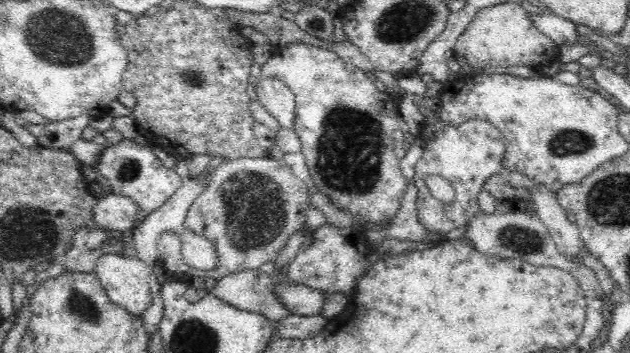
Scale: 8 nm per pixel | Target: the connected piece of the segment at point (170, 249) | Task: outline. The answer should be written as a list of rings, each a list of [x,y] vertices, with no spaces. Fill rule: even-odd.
[[[271,156],[259,158],[241,157],[233,160],[223,161],[212,171],[205,169],[197,176],[190,174],[189,179],[196,177],[198,180],[207,180],[204,189],[197,195],[195,202],[189,208],[185,220],[185,229],[201,236],[206,242],[215,245],[219,257],[219,264],[213,270],[198,270],[188,266],[182,255],[182,239],[175,232],[165,232],[158,243],[159,263],[165,267],[165,271],[171,272],[181,278],[203,277],[219,280],[245,270],[258,270],[263,264],[275,263],[279,258],[279,252],[285,249],[287,240],[303,230],[307,213],[311,211],[312,201],[309,189],[291,170],[283,159],[274,160]]]

